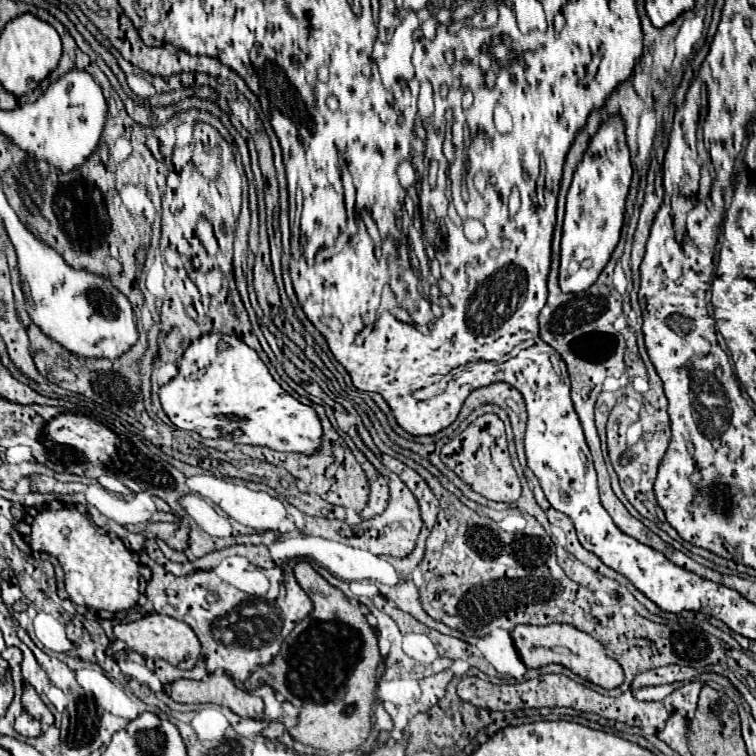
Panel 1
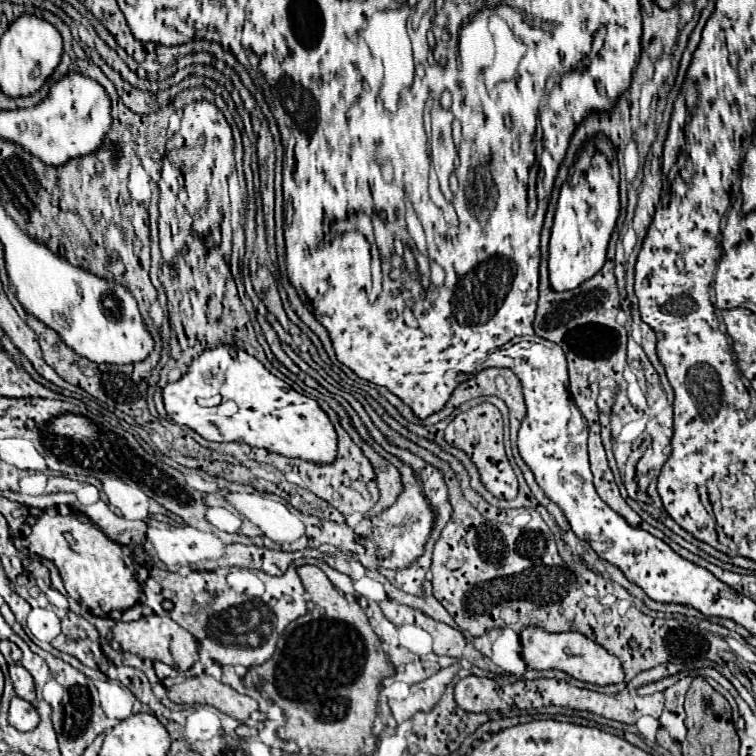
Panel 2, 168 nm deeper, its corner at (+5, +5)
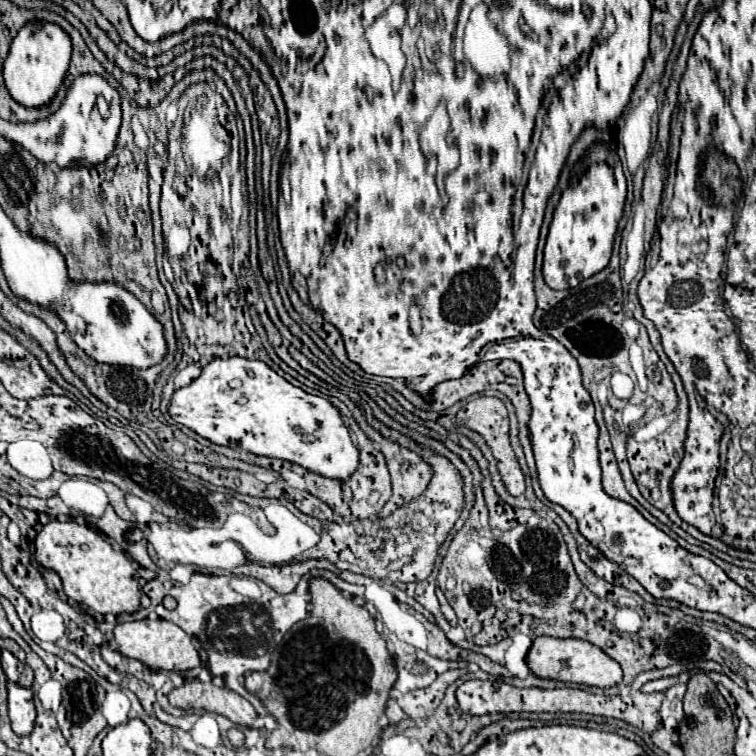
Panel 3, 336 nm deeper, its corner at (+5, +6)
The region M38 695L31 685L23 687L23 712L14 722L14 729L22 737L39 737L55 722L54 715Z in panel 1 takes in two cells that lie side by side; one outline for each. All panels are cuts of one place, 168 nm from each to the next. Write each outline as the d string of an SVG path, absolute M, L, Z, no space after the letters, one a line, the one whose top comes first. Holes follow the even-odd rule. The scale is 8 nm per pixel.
M28 684L23 687L21 703L23 710L26 710L32 718L39 721L41 723L41 731L45 732L54 724L55 718L38 695L34 687Z
M23 710L21 715L15 720L14 729L25 738L39 737L43 732L41 731L41 723L32 718L26 710Z

